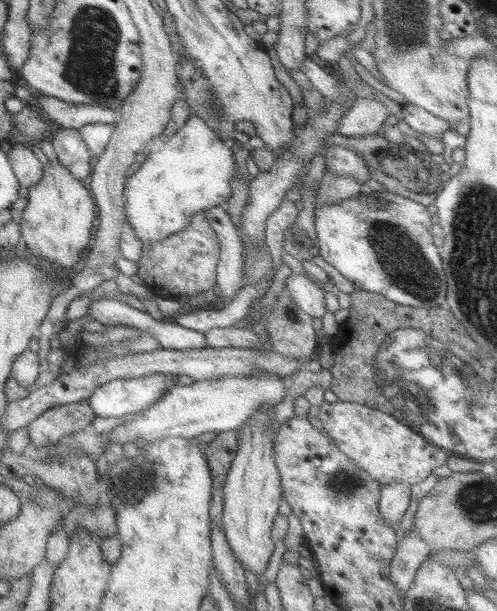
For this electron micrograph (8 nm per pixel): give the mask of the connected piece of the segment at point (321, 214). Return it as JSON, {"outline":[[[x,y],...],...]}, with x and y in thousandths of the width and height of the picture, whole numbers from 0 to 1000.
{"outline":[[[771,308],[761,314],[722,316],[712,324],[660,339],[648,339],[634,319],[628,350],[638,390],[638,417],[674,439],[684,452],[708,462],[712,471],[825,504],[861,506],[877,498],[887,501],[895,494],[897,468],[887,422],[881,406],[869,399],[863,378],[869,370],[867,354],[853,337]]]}

